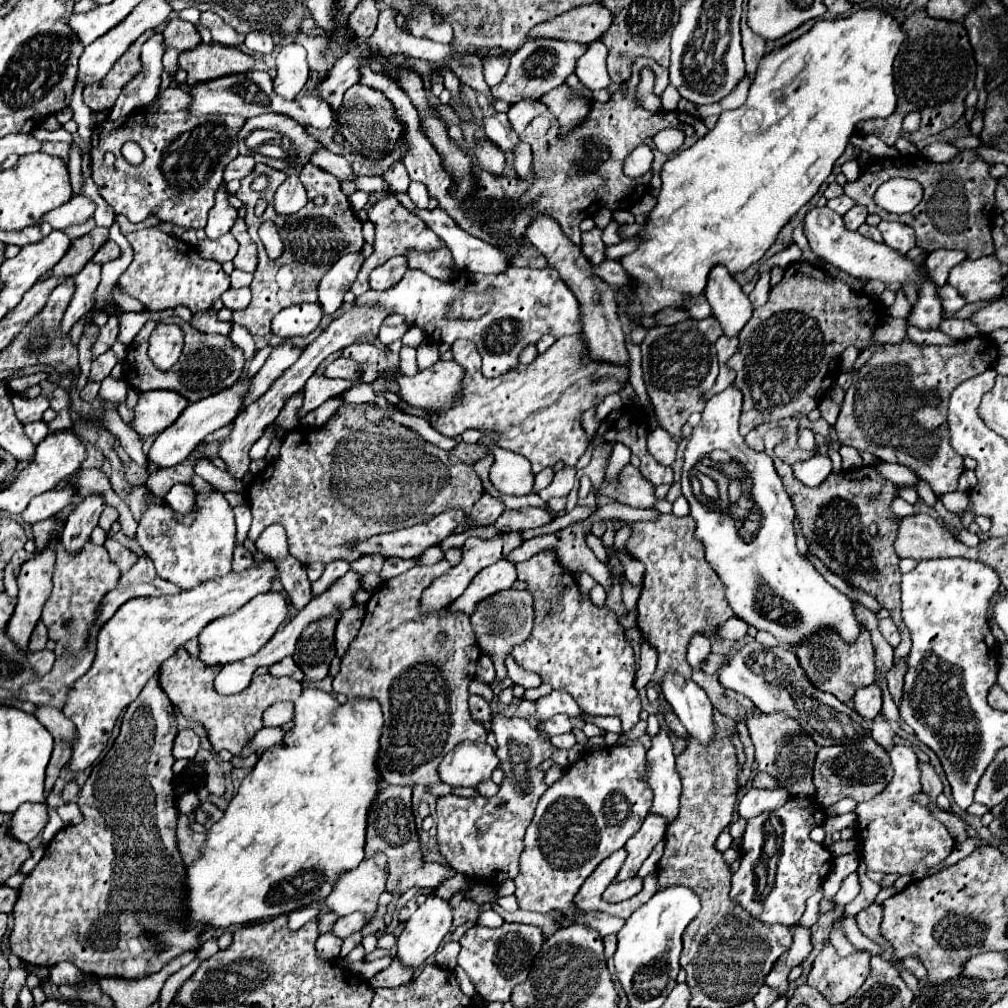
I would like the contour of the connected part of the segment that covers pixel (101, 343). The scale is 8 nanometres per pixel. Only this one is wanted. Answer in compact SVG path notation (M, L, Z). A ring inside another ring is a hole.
M109 316L107 324L99 328L97 340L91 346L91 360L95 360L97 356L101 356L103 352L107 352L115 344L117 332L119 332L119 320L117 320L117 316Z

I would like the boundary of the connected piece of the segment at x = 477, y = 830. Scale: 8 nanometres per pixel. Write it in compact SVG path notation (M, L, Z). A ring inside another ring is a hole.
M503 714L491 716L491 730L497 738L499 768L505 772L505 782L499 794L493 798L475 796L445 796L437 800L437 840L439 850L447 858L449 866L467 878L483 880L489 884L501 884L507 878L517 876L519 854L523 852L523 836L535 806L547 790L543 772L537 770L539 762L551 756L551 744L545 742L535 728L523 718L507 718Z

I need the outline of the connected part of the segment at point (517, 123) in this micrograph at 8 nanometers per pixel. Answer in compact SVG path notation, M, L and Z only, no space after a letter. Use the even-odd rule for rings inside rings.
M521 100L519 104L511 106L507 116L509 116L509 122L511 122L513 130L517 134L521 134L527 128L527 124L543 112L545 112L545 104L541 104L539 100Z

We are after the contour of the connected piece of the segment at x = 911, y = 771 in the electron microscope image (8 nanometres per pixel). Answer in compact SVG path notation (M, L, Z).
M895 746L891 750L891 766L895 774L887 788L875 798L857 804L855 808L861 858L867 870L899 876L913 874L913 880L921 880L927 876L929 868L941 864L951 854L955 840L951 842L947 828L935 820L925 806L913 802L913 796L921 792L921 770L915 752L909 746Z

